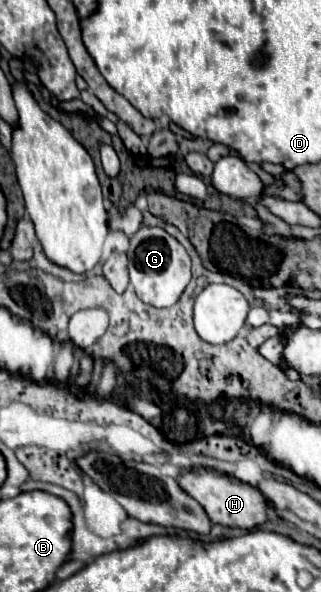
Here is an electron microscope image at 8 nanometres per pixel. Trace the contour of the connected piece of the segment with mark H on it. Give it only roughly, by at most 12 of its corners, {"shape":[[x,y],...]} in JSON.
{"shape":[[200,470],[178,482],[214,524],[254,530],[272,504],[252,486]]}

